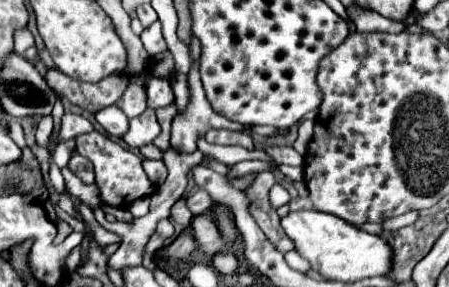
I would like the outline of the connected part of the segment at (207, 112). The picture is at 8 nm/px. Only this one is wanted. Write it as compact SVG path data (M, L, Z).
M192 38L190 50L194 54L194 70L188 74L190 84L190 104L184 114L178 114L172 122L172 138L170 144L176 152L190 154L196 150L198 136L206 134L212 128L228 128L228 130L242 130L242 124L236 124L222 114L216 114L204 94L200 74L198 74L198 58L200 58L200 46L198 40Z

